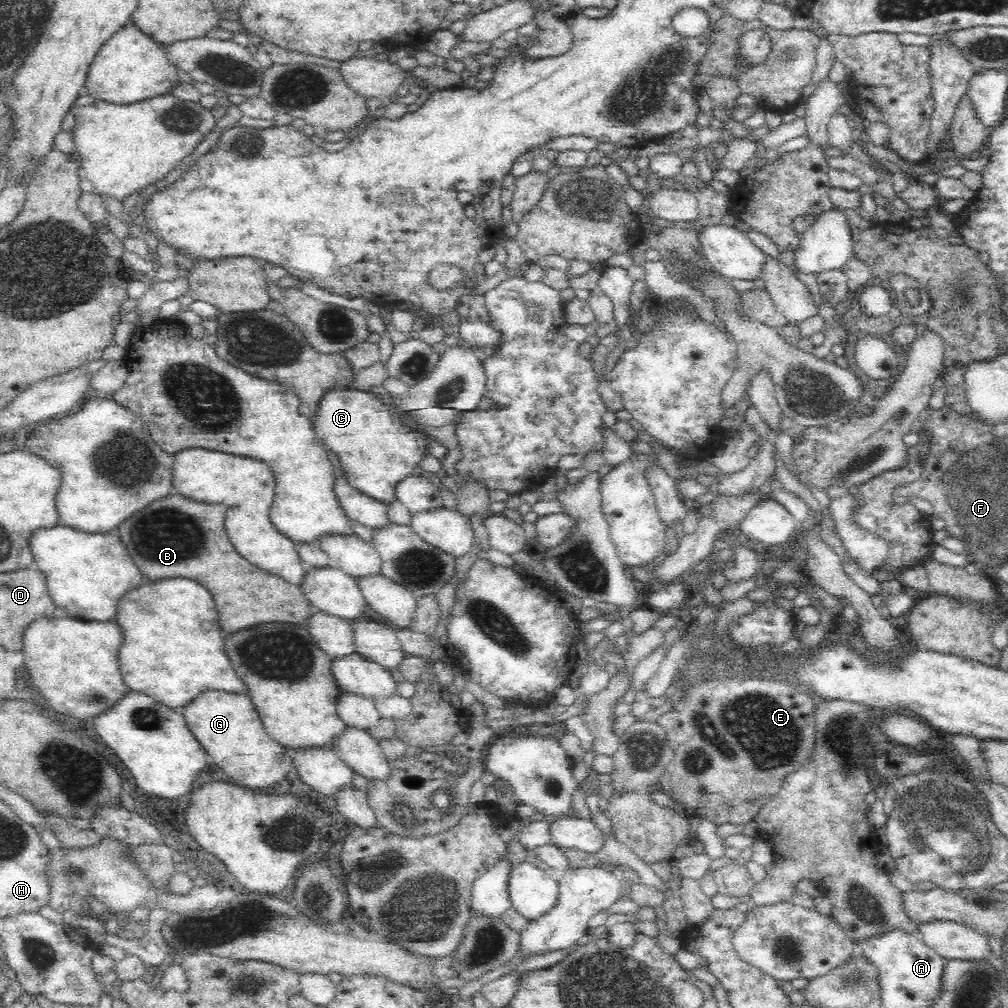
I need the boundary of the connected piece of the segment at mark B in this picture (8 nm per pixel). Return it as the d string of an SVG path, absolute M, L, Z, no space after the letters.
M172 493L170 496L152 502L127 518L120 526L120 538L126 544L130 556L138 564L148 578L148 582L163 581L164 578L192 578L210 590L218 612L220 612L220 626L230 632L242 632L258 625L272 623L288 623L292 625L306 626L307 620L318 613L317 608L310 604L301 587L286 582L280 576L270 574L259 566L246 560L235 548L229 539L225 529L224 505L206 504L188 500L180 493Z

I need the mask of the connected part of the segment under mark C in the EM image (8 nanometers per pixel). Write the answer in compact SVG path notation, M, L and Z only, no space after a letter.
M330 389L314 418L317 437L338 455L350 486L385 505L398 501L396 488L415 474L416 466L428 454L428 437L402 424L398 412L389 409L370 390Z

